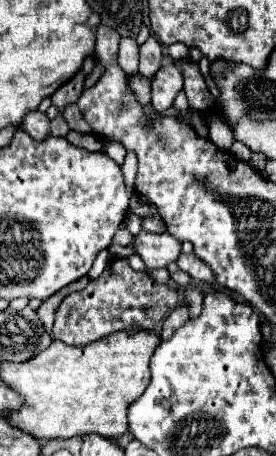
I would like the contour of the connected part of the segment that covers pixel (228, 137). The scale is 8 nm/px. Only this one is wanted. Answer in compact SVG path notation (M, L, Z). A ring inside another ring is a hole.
M215 120L215 124L209 124L209 140L221 150L231 150L235 142L235 134L231 132L231 128L227 128L227 124Z

